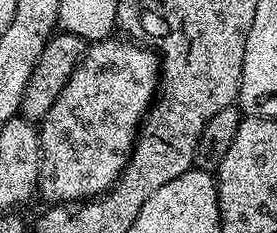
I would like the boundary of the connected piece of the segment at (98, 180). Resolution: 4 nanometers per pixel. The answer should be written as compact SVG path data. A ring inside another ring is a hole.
M126 37L91 42L56 105L38 127L42 164L38 191L54 205L77 205L106 194L134 151L138 132L160 90L160 59L149 46Z

